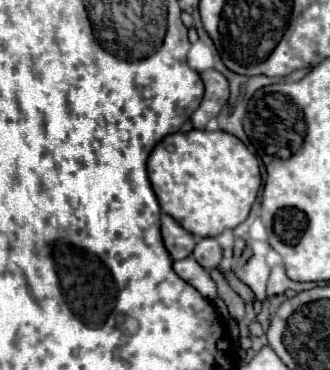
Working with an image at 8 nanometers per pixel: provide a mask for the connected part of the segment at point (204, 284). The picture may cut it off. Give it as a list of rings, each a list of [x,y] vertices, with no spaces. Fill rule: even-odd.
[[[193,256],[173,262],[173,270],[177,272],[179,278],[183,278],[193,288],[197,288],[201,296],[205,296],[209,300],[217,298],[217,284],[213,282],[213,278],[207,274],[207,270]]]

